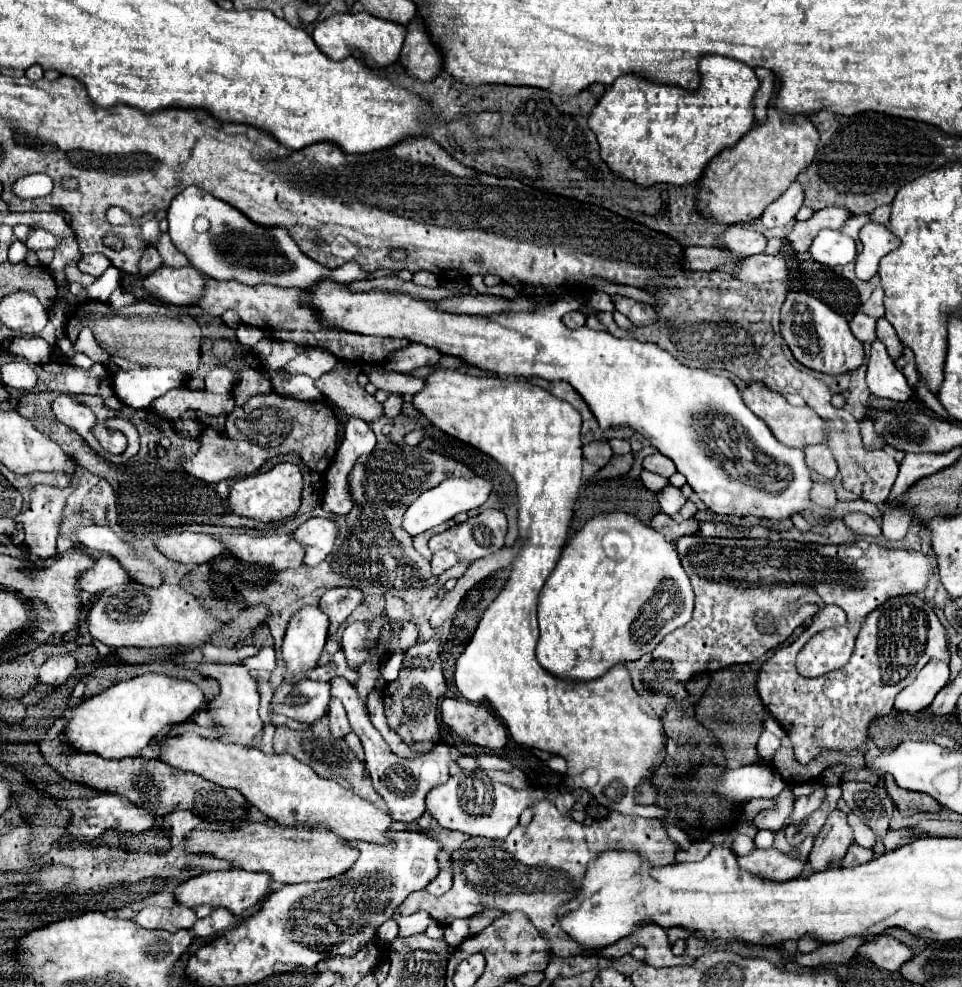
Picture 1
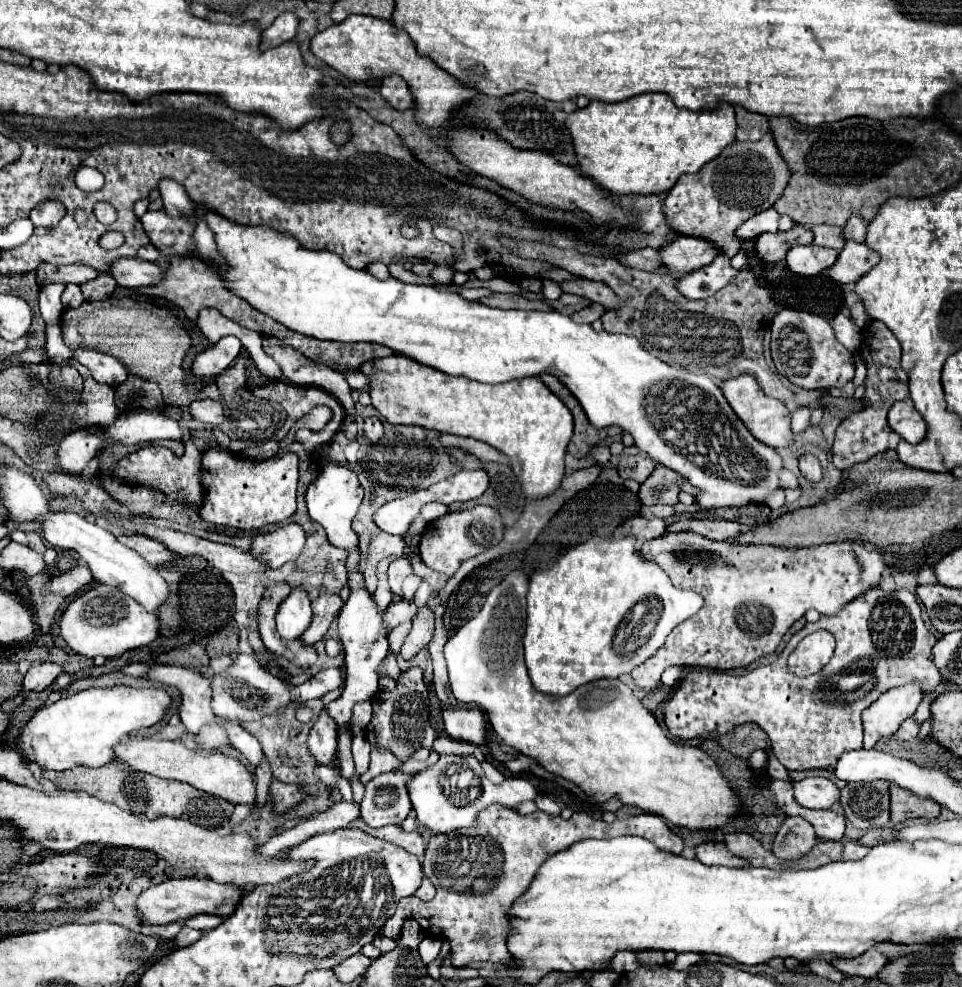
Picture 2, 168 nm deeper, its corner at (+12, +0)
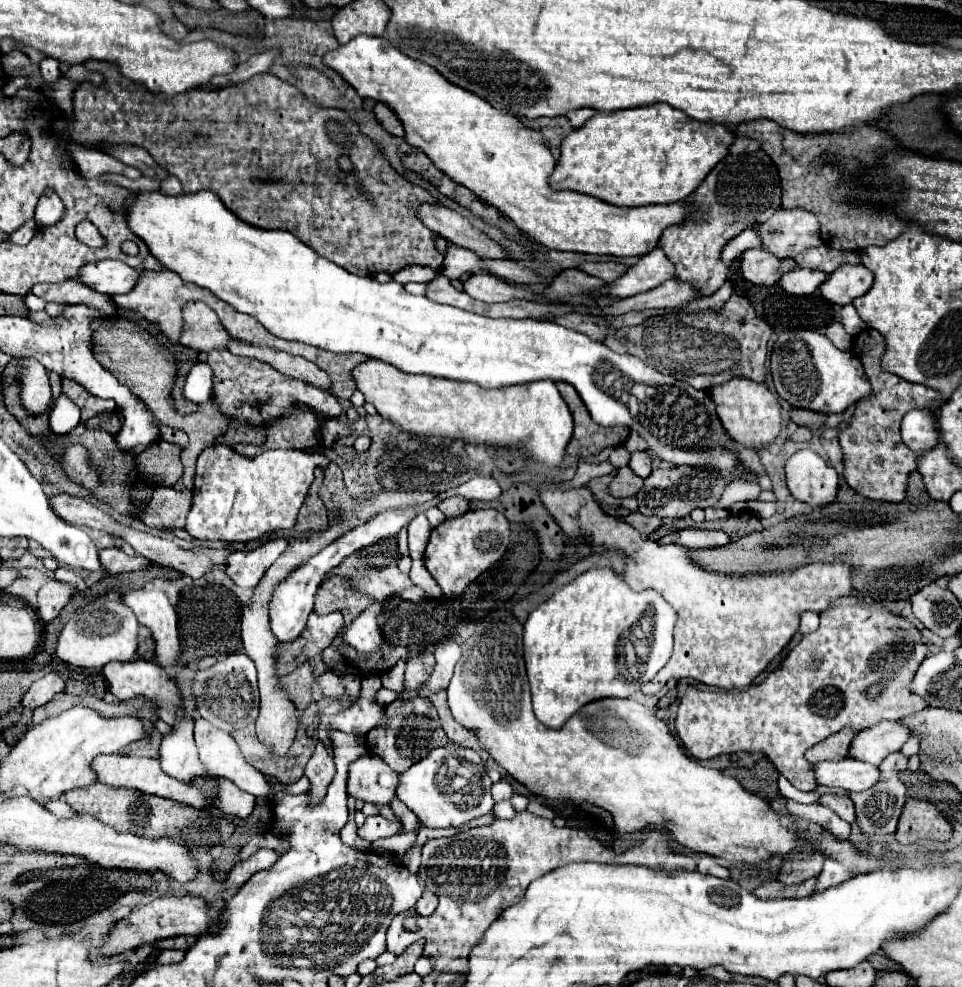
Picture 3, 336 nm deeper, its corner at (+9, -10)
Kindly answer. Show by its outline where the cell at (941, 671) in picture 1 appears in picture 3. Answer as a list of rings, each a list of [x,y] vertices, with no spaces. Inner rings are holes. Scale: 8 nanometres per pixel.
[[[883,720],[871,728],[861,730],[851,742],[851,754],[857,760],[871,762],[879,766],[887,754],[901,750],[901,746],[911,736],[909,728],[899,720]]]

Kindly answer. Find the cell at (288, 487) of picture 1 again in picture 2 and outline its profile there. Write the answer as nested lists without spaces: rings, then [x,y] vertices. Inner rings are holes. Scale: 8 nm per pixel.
[[[214,444],[202,454],[200,480],[204,488],[200,518],[216,526],[258,530],[264,524],[284,522],[296,512],[298,456],[294,452],[286,452],[280,458],[252,462],[248,458],[232,456],[228,448]]]

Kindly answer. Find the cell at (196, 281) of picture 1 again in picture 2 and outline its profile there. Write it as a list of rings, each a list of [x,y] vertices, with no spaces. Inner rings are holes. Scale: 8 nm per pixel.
[[[140,258],[114,260],[110,274],[118,282],[118,286],[124,286],[124,288],[152,286],[162,280],[162,268],[154,262],[144,262]]]

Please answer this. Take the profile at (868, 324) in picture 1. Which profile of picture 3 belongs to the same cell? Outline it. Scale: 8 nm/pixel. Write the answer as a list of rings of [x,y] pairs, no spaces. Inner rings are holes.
[[[833,322],[833,324],[827,328],[825,336],[827,336],[839,350],[849,350],[849,348],[851,348],[851,336],[845,332],[845,328],[843,328],[841,322]]]

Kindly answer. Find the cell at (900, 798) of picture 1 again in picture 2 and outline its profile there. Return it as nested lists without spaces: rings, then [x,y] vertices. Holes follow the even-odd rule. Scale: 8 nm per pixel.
[[[890,784],[890,820],[892,824],[906,822],[910,818],[938,818],[942,806],[934,800],[920,798],[896,784]]]

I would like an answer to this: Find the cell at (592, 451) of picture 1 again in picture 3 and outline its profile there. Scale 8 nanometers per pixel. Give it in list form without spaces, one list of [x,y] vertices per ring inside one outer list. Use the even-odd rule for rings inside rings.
[[[617,446],[617,448],[613,448],[613,450],[611,450],[609,462],[619,470],[619,468],[627,466],[627,462],[629,462],[629,452],[627,452],[623,446]]]

